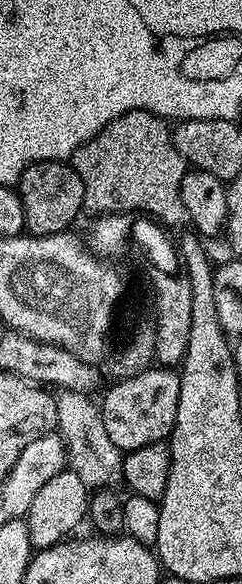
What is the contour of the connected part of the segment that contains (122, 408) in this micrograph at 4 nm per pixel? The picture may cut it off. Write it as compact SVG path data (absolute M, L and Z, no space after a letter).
M150 368L131 377L116 381L116 386L107 390L101 400L101 409L111 446L126 452L136 450L150 442L167 440L172 437L179 407L180 375L174 369Z

